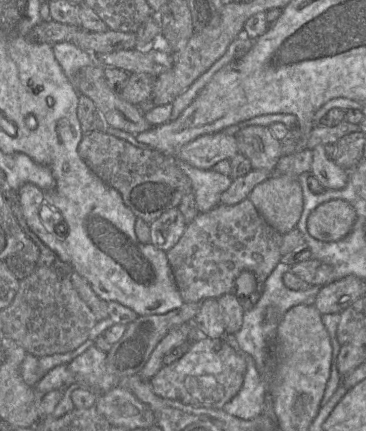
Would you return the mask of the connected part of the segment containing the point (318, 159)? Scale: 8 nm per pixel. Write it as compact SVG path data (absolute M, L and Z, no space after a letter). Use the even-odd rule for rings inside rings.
M319 144L312 150L313 161L310 170L311 174L326 190L344 188L348 181L349 170L339 167L334 160L328 159L325 145Z

